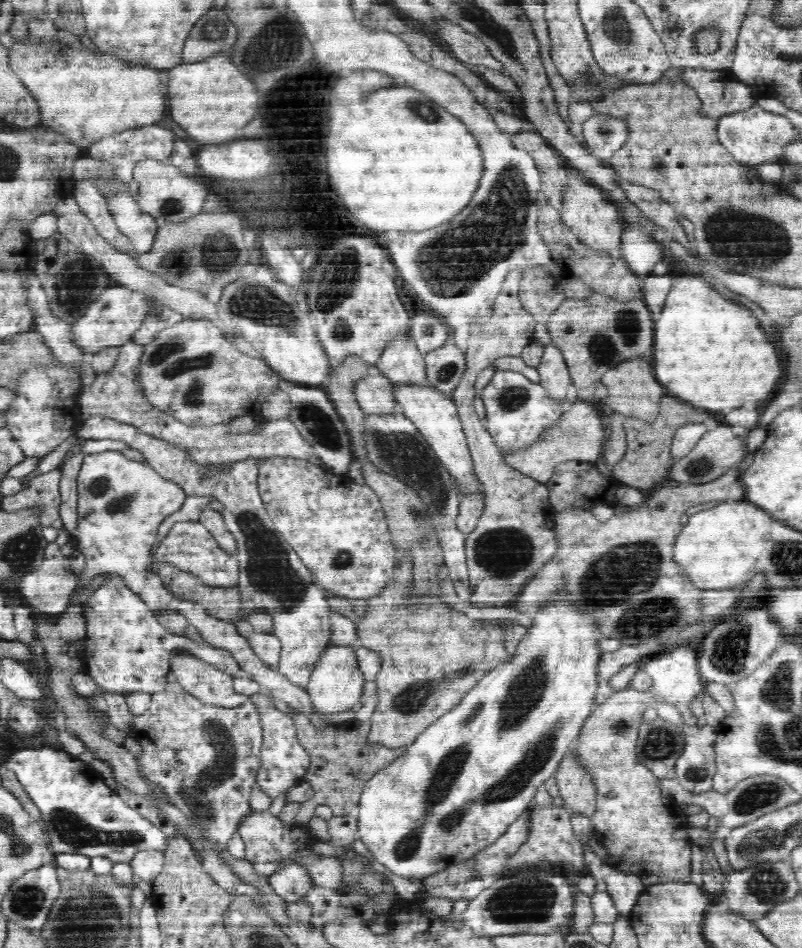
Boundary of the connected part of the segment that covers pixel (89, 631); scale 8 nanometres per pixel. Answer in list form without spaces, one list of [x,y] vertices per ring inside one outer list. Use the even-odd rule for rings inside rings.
[[[112,573],[112,578],[100,582],[100,586],[92,586],[92,594],[84,598],[83,617],[86,620],[86,636],[84,638],[84,650],[78,655],[78,667],[80,672],[89,676],[98,686],[100,691],[114,692],[118,694],[129,693],[153,693],[163,689],[167,683],[166,675],[170,672],[172,652],[174,650],[188,650],[189,653],[212,663],[218,670],[225,672],[233,678],[252,679],[253,675],[242,669],[234,655],[225,648],[213,645],[195,644],[184,635],[174,633],[172,629],[160,624],[153,615],[148,602],[141,598],[140,594],[124,584],[122,578]]]

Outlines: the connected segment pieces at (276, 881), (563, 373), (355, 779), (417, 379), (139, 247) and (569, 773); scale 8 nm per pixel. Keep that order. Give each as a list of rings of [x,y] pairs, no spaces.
[[[289,862],[268,877],[276,893],[282,895],[289,903],[296,902],[315,887],[314,878],[306,864]]]
[[[550,342],[544,347],[542,360],[538,364],[541,384],[549,388],[553,398],[566,398],[571,395],[572,387],[568,366],[562,350]]]
[[[294,709],[292,720],[296,738],[309,754],[309,767],[302,780],[308,782],[315,792],[307,802],[300,803],[294,826],[306,826],[314,816],[315,808],[320,805],[330,807],[335,816],[354,814],[364,783],[407,750],[407,745],[390,748],[370,740],[371,719],[347,718],[332,725],[316,727],[304,711]]]
[[[406,338],[395,342],[383,355],[383,362],[378,370],[379,374],[390,378],[397,388],[430,389],[426,364],[424,354],[410,338]]]
[[[120,188],[118,196],[108,198],[108,203],[120,231],[132,237],[133,252],[148,254],[154,248],[159,228],[156,219],[140,210],[128,190],[129,188]]]
[[[566,755],[554,771],[559,797],[571,817],[592,818],[596,812],[596,791],[585,770],[577,768],[575,758]]]

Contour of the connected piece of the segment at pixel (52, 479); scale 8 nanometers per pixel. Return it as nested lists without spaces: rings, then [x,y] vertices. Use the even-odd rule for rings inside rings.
[[[50,470],[44,474],[38,474],[30,482],[30,486],[14,496],[5,496],[1,503],[2,509],[14,510],[20,507],[27,507],[32,503],[44,505],[44,514],[40,516],[42,526],[52,526],[60,529],[63,527],[59,508],[61,505],[61,494],[59,482],[61,470]]]

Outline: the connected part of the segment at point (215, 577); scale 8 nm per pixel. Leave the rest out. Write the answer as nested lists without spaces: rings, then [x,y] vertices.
[[[182,520],[174,523],[170,532],[156,548],[154,558],[157,562],[170,563],[180,570],[196,575],[205,585],[211,587],[232,588],[236,587],[239,581],[239,558],[237,553],[232,553],[232,551],[220,547],[220,543],[200,521]]]

